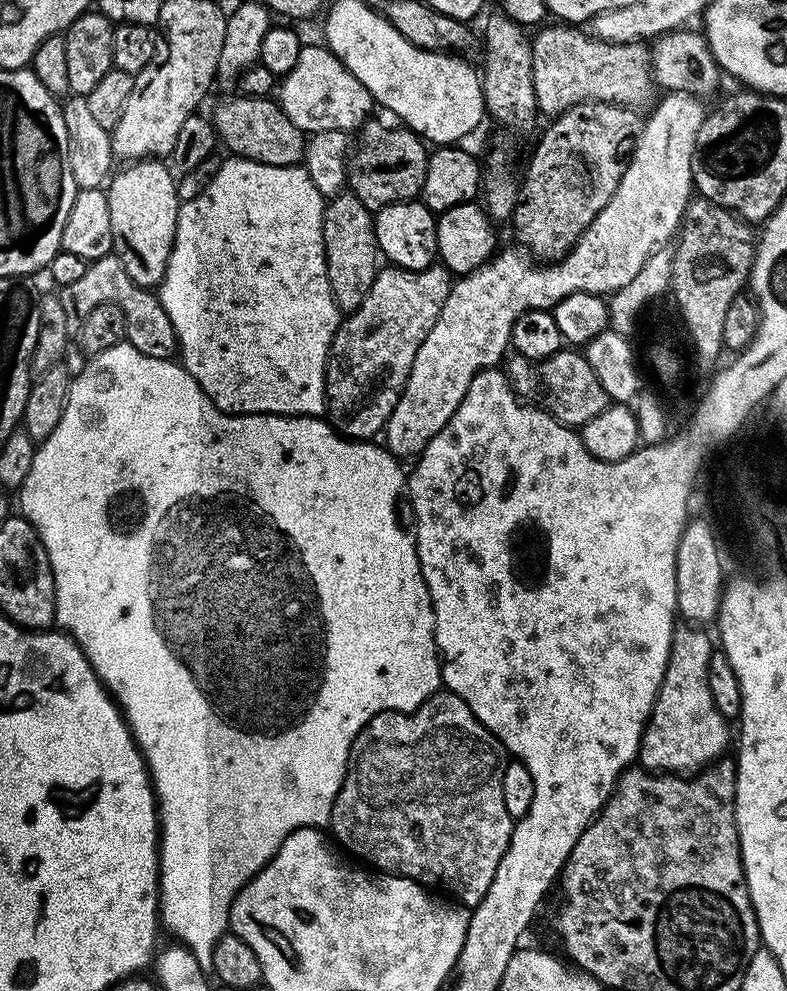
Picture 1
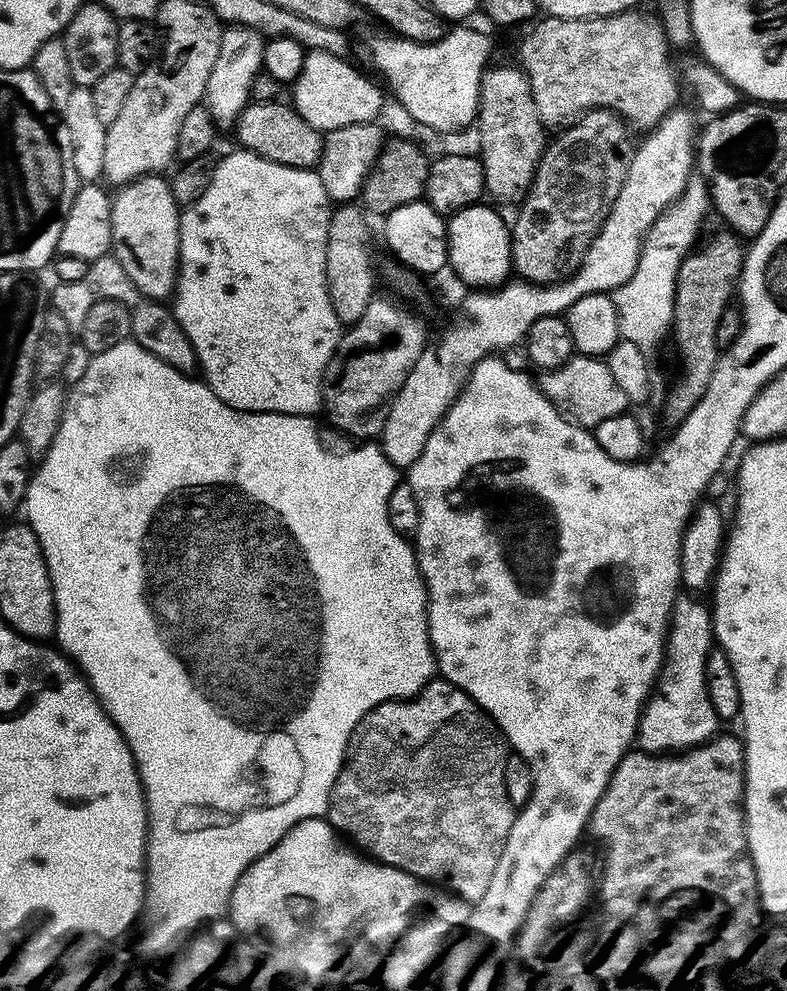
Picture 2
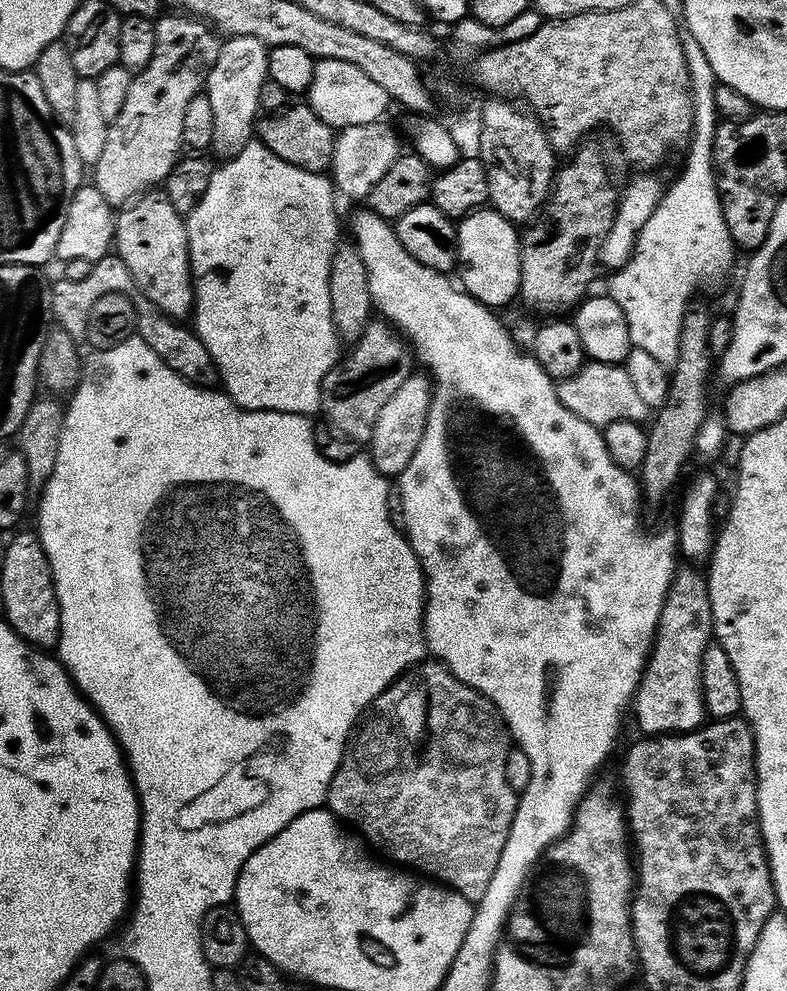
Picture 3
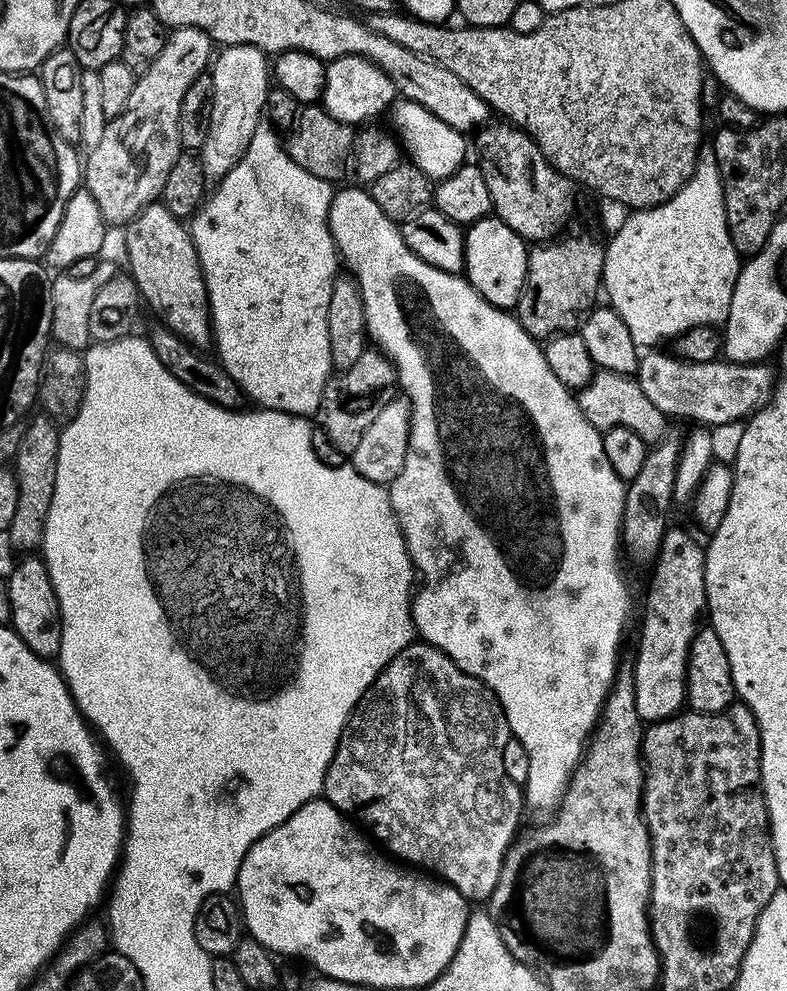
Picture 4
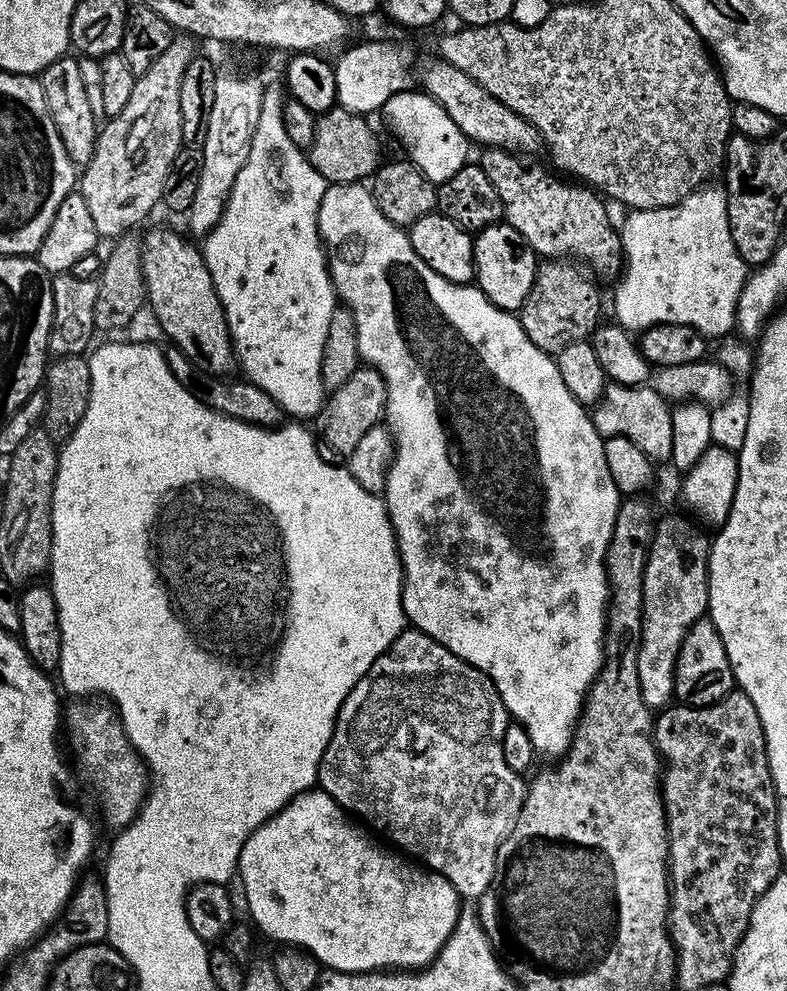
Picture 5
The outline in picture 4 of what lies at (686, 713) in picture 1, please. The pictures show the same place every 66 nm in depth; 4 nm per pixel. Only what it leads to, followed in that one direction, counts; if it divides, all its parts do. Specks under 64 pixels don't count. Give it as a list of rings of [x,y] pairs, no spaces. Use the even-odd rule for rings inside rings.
[[[672,526],[664,533],[660,553],[651,569],[648,605],[644,608],[644,625],[640,628],[640,653],[636,656],[636,664],[631,665],[634,706],[638,706],[641,721],[669,720],[685,707],[688,651],[708,602],[704,585],[704,553],[702,544],[686,529]]]

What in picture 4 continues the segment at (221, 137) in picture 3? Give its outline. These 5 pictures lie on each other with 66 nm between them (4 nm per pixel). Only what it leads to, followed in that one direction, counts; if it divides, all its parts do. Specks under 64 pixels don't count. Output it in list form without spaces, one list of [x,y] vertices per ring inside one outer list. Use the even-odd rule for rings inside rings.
[[[229,44],[219,49],[210,75],[214,86],[210,130],[206,142],[198,149],[198,155],[205,177],[219,182],[244,157],[250,138],[254,138],[254,130],[261,127],[270,91],[270,60],[260,48],[249,44]]]

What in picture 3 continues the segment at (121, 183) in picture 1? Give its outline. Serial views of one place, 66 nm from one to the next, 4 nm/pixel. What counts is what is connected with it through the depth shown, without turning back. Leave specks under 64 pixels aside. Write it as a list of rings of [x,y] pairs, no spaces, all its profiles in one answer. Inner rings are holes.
[[[149,190],[143,196],[119,209],[116,216],[114,252],[122,258],[122,262],[126,262],[126,270],[130,270],[130,278],[139,295],[154,302],[158,310],[162,310],[177,322],[183,321],[191,313],[192,267],[188,253],[185,217],[178,210],[174,210],[174,206],[170,206],[170,202],[164,199],[163,191]]]

